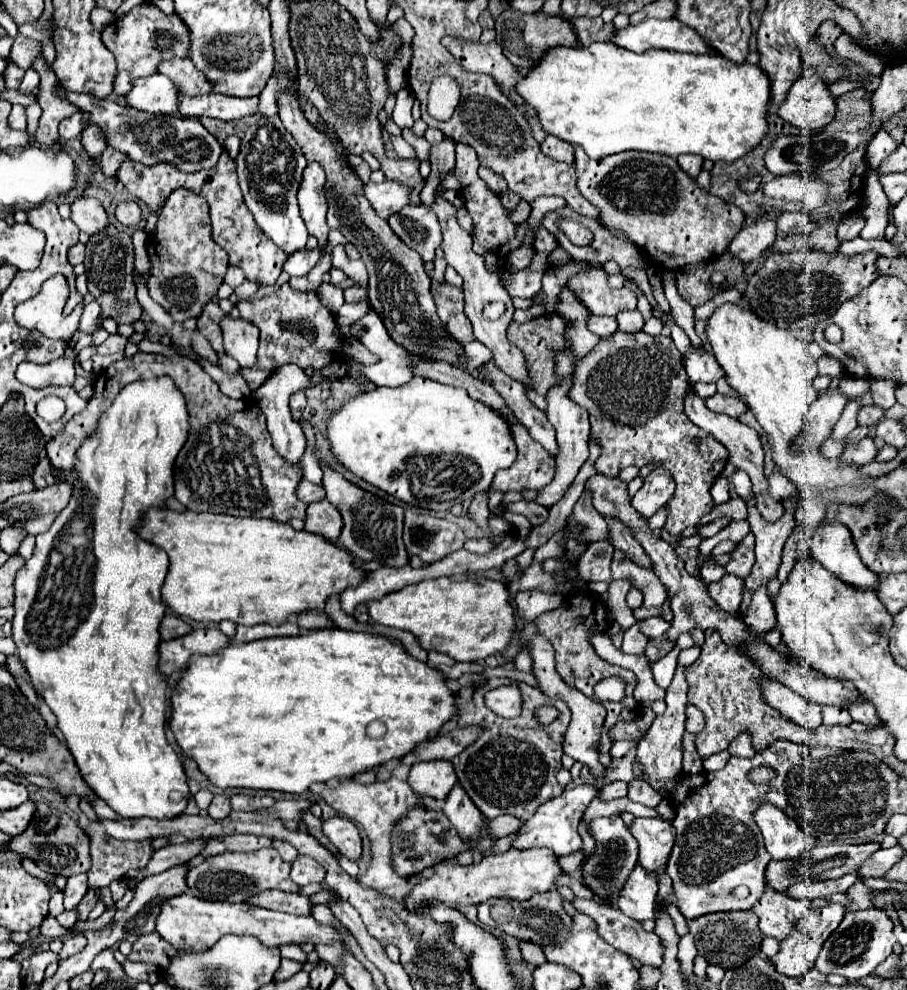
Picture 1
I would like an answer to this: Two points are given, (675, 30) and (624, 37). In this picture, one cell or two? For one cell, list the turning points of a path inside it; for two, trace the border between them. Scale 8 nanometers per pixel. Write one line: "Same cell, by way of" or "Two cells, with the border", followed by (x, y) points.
Same cell, by way of (645, 29)

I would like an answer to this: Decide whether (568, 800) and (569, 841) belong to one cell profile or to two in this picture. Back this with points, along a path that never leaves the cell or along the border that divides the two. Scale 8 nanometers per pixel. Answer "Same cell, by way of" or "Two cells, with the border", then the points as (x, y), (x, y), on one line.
Same cell, by way of (570, 806), (561, 820)

